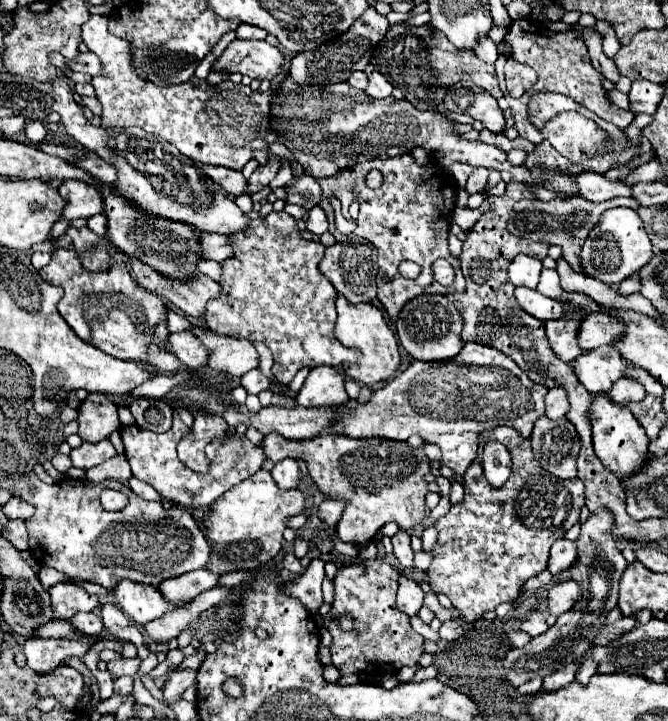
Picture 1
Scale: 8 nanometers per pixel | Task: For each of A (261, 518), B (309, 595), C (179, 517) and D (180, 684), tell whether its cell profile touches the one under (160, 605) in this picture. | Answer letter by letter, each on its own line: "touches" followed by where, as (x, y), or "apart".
A: apart
B: apart
C: touches (136, 582)
D: apart

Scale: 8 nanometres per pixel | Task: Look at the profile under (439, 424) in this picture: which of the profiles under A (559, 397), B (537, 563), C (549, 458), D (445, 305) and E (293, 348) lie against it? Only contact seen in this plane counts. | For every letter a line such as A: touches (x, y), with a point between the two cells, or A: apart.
A: touches (544, 402)
B: touches (506, 426)
C: touches (534, 425)
D: touches (439, 361)
E: apart

